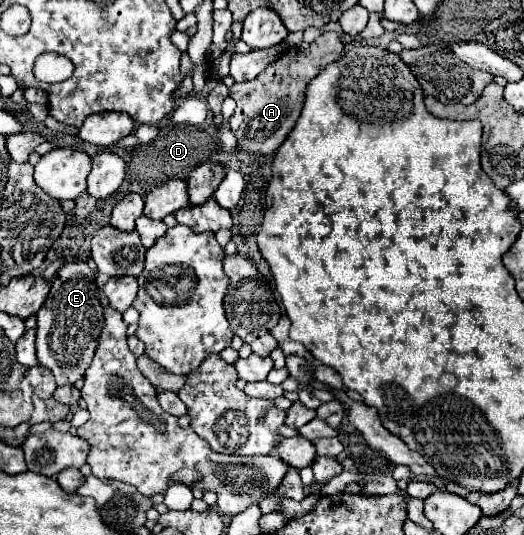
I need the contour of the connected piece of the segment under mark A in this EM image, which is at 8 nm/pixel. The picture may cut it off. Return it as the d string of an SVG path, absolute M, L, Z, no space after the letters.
M325 31L321 33L315 43L309 49L299 49L299 47L291 47L287 49L275 63L271 63L265 71L261 71L255 79L251 81L243 81L243 83L235 83L229 91L229 95L237 101L237 109L233 113L233 117L229 119L229 125L237 137L237 145L239 149L245 151L253 151L253 153L267 153L267 151L275 151L279 149L279 143L283 143L289 135L289 131L295 127L301 109L303 109L303 101L305 101L305 89L309 85L309 81L313 77L317 77L329 63L335 63L343 53L343 43L339 41L337 33L333 31Z

